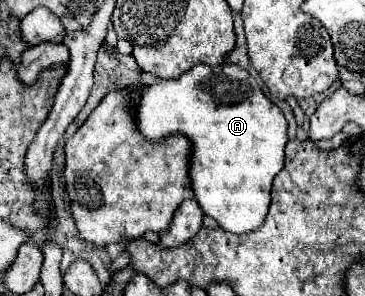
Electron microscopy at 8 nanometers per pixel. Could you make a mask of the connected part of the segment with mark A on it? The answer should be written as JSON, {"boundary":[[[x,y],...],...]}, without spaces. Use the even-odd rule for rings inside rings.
{"boundary":[[[227,63],[219,67],[197,65],[183,73],[179,79],[163,79],[157,83],[141,83],[139,97],[133,107],[137,131],[159,143],[169,135],[183,135],[191,141],[191,159],[189,159],[189,181],[195,193],[195,199],[205,215],[213,217],[219,227],[231,233],[249,233],[257,229],[269,207],[269,191],[277,173],[283,169],[283,149],[287,143],[287,121],[283,111],[271,103],[255,77],[247,69]]]}

